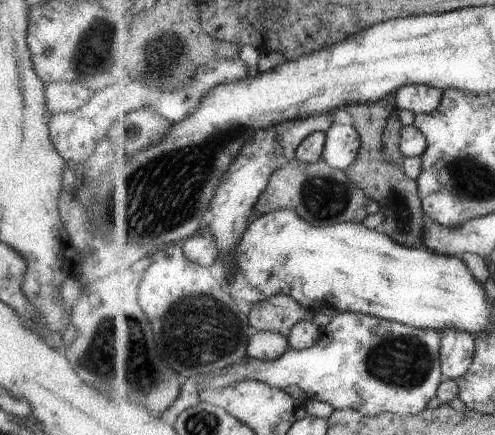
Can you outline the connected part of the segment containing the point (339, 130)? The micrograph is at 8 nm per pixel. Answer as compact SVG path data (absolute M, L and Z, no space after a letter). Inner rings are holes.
M335 124L326 133L326 148L322 159L332 168L346 171L360 155L362 141L353 125Z

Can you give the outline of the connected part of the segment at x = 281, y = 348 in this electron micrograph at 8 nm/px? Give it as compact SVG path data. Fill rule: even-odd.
M254 331L248 344L248 356L265 361L278 360L290 348L288 338L279 332Z

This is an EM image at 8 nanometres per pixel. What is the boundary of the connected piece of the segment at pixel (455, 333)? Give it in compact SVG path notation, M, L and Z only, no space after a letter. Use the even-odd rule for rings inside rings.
M445 328L441 332L441 363L444 380L459 380L469 374L477 354L477 342L469 332Z

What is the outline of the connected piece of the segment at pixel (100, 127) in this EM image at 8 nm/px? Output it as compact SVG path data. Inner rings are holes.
M216 59L197 70L192 84L187 89L179 89L173 93L161 91L139 81L127 82L125 86L119 83L103 87L93 92L87 102L75 110L50 116L46 125L51 146L64 160L65 166L75 170L93 152L94 146L106 136L108 125L114 118L124 119L130 112L152 108L171 123L181 123L199 109L204 97L211 90L234 81L246 80L247 76L247 66L240 59L237 61Z

